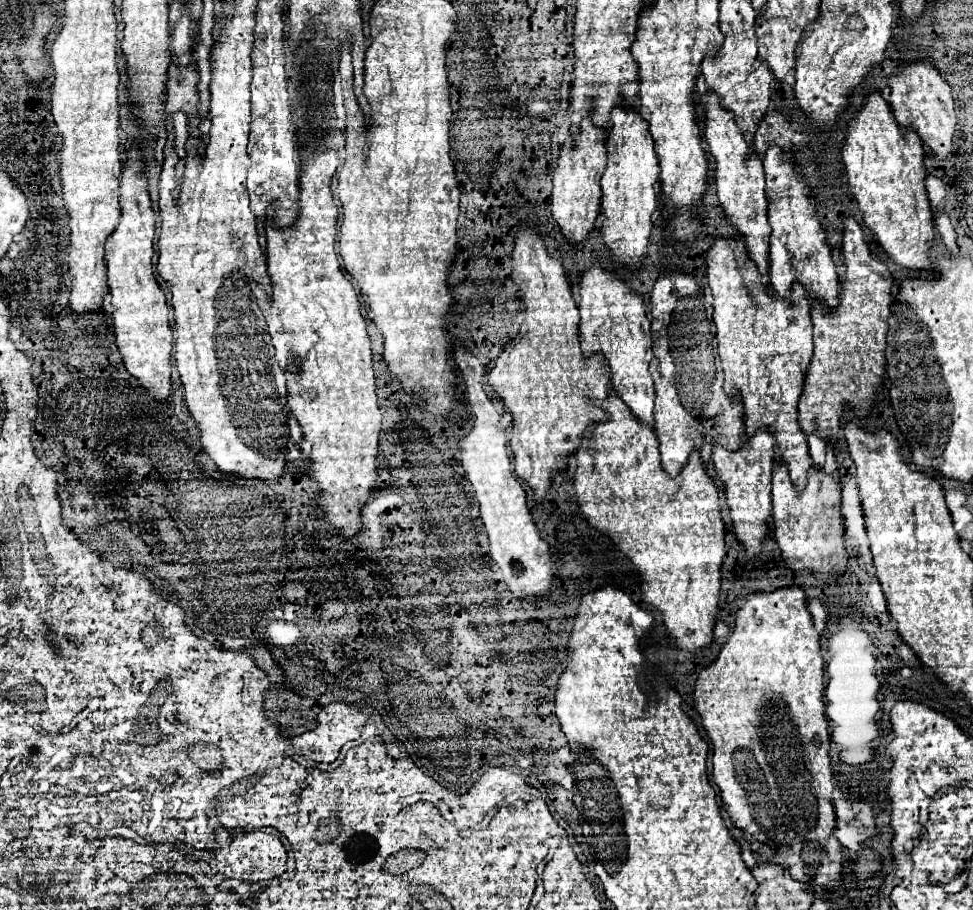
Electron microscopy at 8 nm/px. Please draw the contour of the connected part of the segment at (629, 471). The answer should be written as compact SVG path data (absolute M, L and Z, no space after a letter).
M611 393L605 401L593 399L593 403L609 411L611 419L607 423L593 425L591 437L583 439L583 445L575 455L575 495L583 519L597 531L605 533L615 547L633 561L643 579L643 601L661 611L669 639L687 653L705 651L713 641L721 595L721 565L725 557L725 525L721 521L719 489L707 475L697 451L691 453L689 463L677 477L669 477L661 469L655 433L641 425L615 393Z

